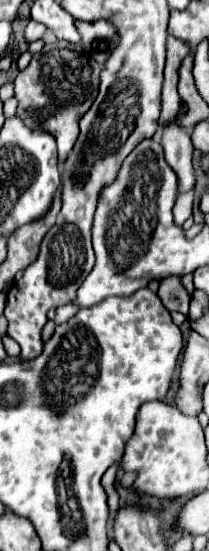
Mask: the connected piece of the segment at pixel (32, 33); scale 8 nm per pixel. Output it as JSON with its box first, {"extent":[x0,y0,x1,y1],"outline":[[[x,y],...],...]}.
{"extent":[24,21,46,43],"outline":[[[30,21],[28,27],[26,27],[26,31],[24,31],[24,39],[26,39],[26,43],[32,43],[32,41],[40,39],[40,37],[44,35],[44,31],[46,31],[44,25],[40,25],[40,23],[36,23],[36,21]]]}

